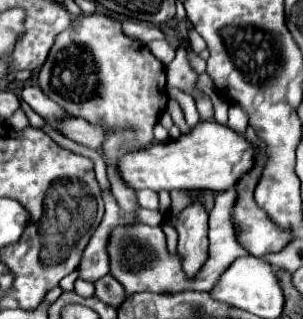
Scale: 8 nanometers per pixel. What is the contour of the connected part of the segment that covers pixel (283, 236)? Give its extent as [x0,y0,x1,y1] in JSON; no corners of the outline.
[233,161,287,257]

